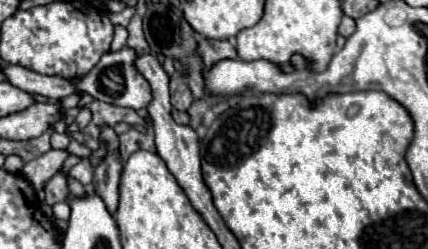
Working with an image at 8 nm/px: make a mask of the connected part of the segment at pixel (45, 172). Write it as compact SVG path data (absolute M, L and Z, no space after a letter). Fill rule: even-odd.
M50 149L42 157L38 157L34 161L28 161L22 167L22 175L32 183L34 189L42 189L48 183L48 179L58 173L58 169L62 167L62 163L64 163L66 157L68 157L66 151Z

